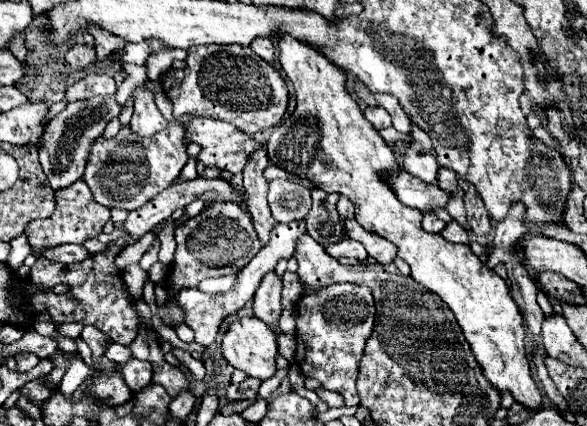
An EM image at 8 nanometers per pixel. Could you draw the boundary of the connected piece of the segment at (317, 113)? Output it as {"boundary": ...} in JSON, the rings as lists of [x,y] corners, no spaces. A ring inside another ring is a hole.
{"boundary":[[[290,34],[278,36],[278,62],[296,88],[298,106],[284,126],[278,126],[268,144],[268,160],[296,176],[306,176],[326,192],[348,196],[356,206],[356,220],[368,232],[380,234],[398,248],[398,256],[408,262],[410,276],[438,294],[454,312],[466,342],[472,348],[484,378],[498,392],[510,392],[524,408],[538,410],[542,394],[532,380],[524,338],[526,328],[506,282],[488,268],[466,244],[452,244],[440,234],[424,232],[422,212],[404,206],[392,188],[382,180],[384,172],[398,170],[392,150],[372,124],[364,118],[356,100],[346,90],[346,72],[332,64],[322,52]]]}

